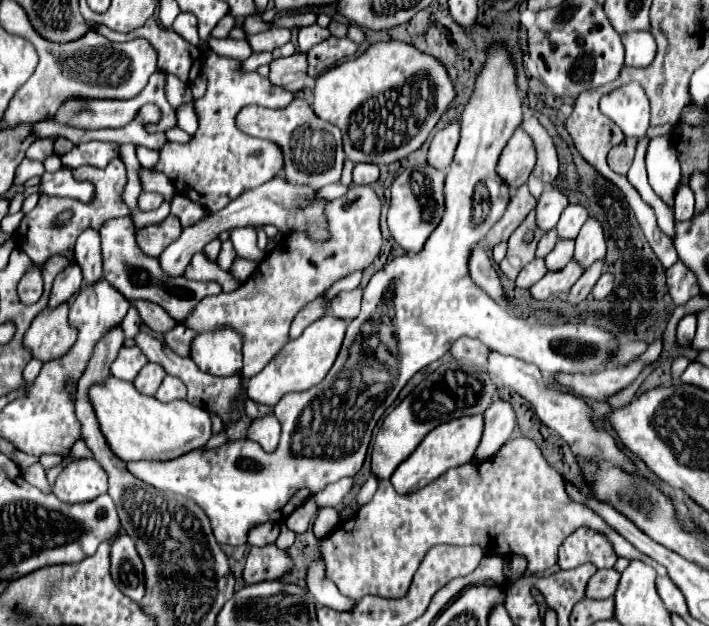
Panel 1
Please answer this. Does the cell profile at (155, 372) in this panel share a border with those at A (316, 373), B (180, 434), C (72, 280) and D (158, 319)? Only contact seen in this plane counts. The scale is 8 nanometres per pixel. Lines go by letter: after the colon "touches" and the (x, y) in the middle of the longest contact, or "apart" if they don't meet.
A: apart
B: touches (141, 392)
C: apart
D: apart

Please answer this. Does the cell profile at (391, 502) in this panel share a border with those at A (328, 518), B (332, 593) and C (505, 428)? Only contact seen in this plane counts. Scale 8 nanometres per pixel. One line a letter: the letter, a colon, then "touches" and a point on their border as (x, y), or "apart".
A: touches (330, 532)
B: touches (333, 581)
C: touches (498, 450)

